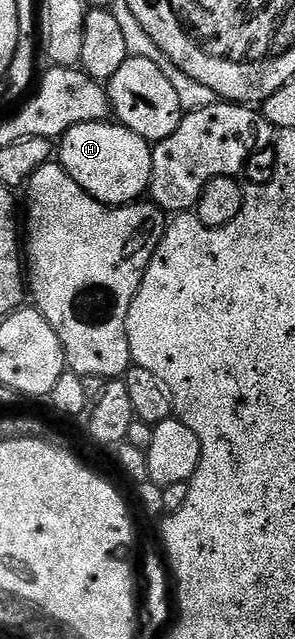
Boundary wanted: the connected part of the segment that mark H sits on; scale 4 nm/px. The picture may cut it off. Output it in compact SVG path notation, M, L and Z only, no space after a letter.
M88 122L72 126L60 137L57 159L74 181L92 198L107 206L141 201L147 195L152 178L154 149L151 141L132 134L117 122Z

